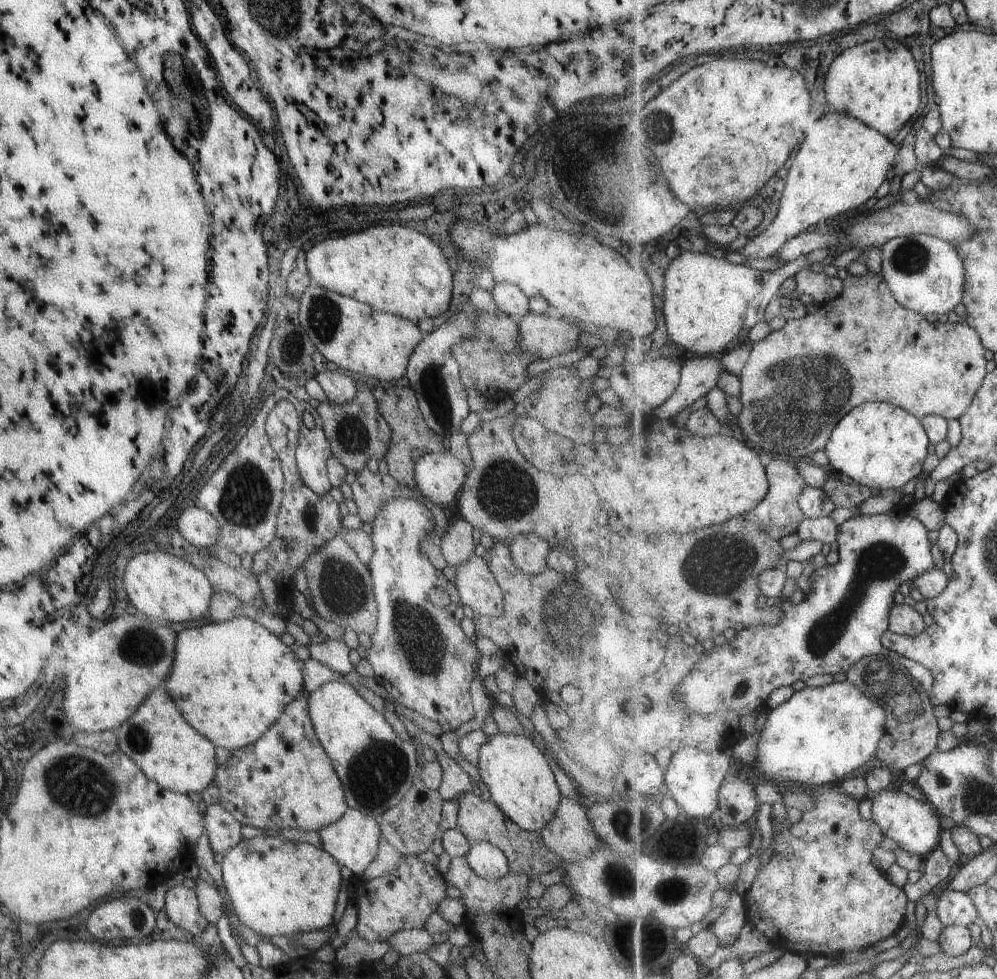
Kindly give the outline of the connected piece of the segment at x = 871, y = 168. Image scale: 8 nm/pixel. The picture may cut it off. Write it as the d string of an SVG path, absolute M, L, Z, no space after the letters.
M831 110L826 112L813 126L813 132L809 132L807 138L801 143L799 154L795 156L795 162L788 170L777 218L759 236L748 239L746 245L738 251L739 254L746 259L773 257L790 238L805 233L827 220L859 210L863 204L867 204L867 200L875 197L877 190L889 178L889 172L895 170L895 164L899 161L900 148L901 145L891 142L891 138L852 115Z

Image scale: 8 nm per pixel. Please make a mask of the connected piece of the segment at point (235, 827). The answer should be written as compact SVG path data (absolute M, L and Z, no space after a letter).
M219 803L205 807L203 826L212 852L227 852L242 837L239 833L240 824L233 815Z

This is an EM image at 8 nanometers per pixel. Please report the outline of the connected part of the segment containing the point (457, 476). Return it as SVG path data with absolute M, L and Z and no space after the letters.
M447 450L440 453L427 453L414 462L414 488L417 489L427 501L437 503L437 506L445 508L445 506L448 506L449 501L453 501L457 497L468 472L468 464L458 461L458 458Z

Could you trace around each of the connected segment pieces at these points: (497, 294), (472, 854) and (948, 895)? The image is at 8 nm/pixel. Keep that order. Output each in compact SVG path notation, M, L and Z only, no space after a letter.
M503 281L494 284L489 296L493 310L499 313L518 319L528 311L528 298L514 284Z
M487 841L471 844L463 858L470 869L484 879L497 880L509 873L505 855Z
M947 886L937 899L936 914L944 927L981 923L977 905L968 893Z

